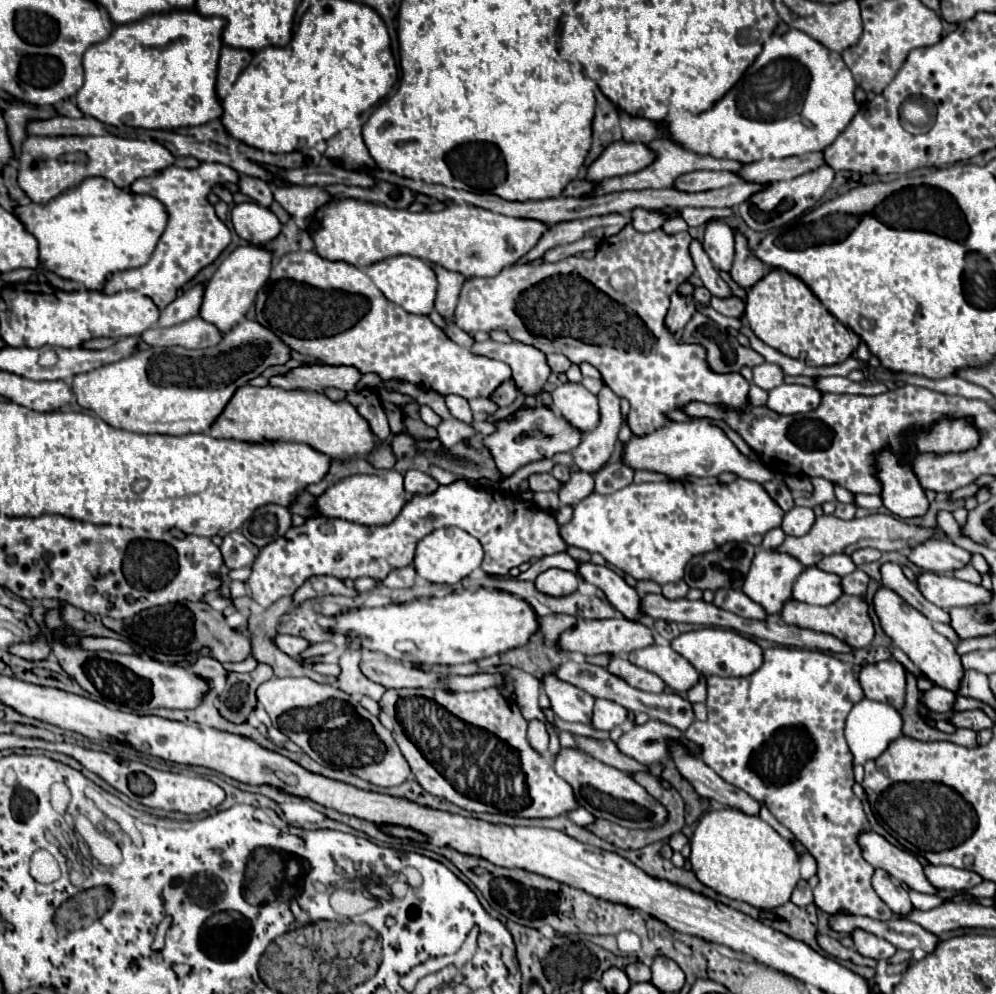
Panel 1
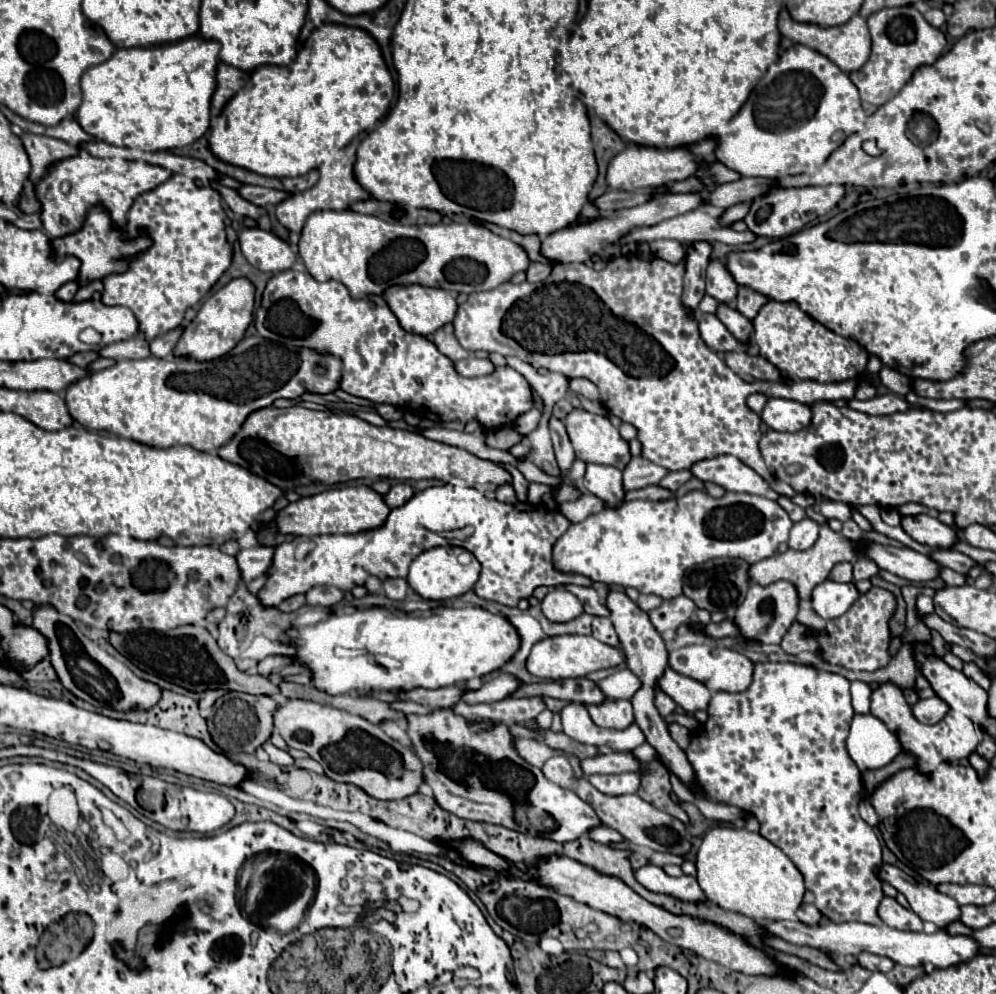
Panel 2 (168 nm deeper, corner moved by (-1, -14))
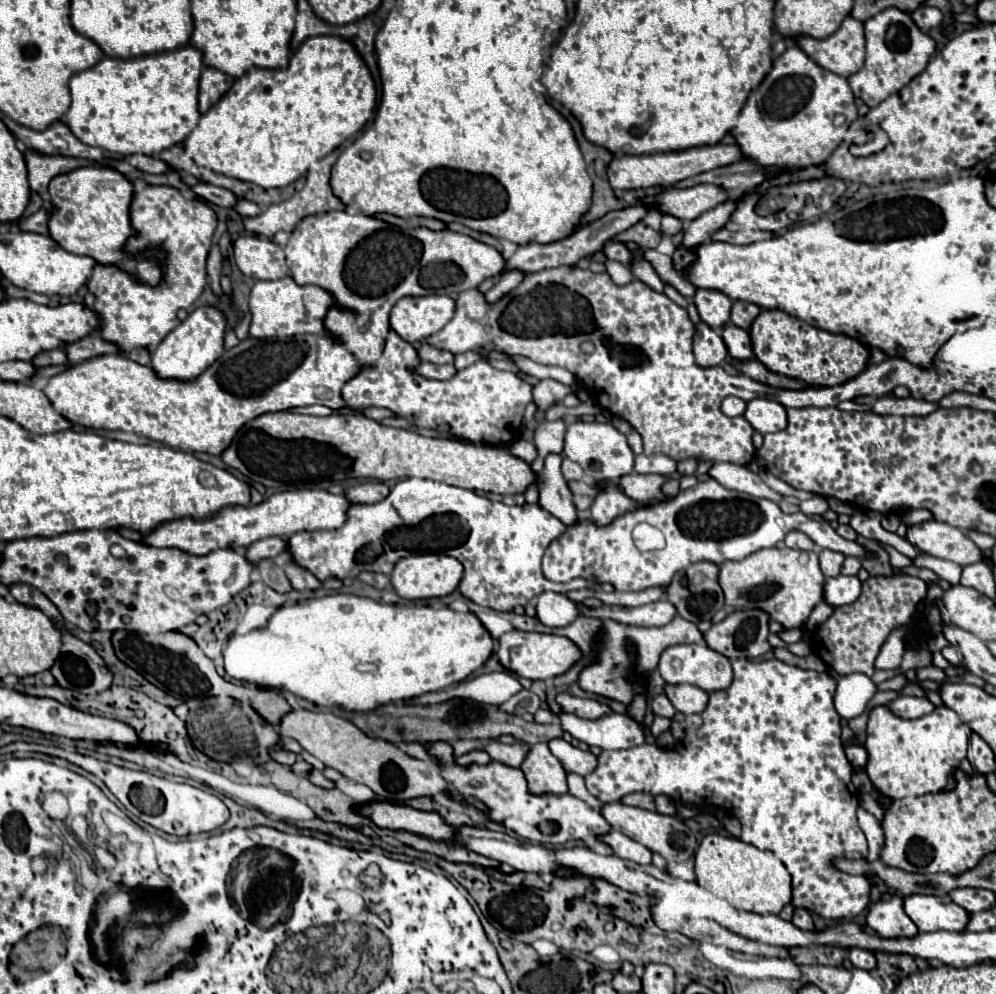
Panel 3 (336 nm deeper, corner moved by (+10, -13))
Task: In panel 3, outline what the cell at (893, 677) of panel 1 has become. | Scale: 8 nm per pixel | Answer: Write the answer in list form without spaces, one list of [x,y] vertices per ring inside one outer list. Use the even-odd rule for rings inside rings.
[[[878,705],[868,715],[866,731],[866,773],[872,783],[876,783],[876,789],[890,799],[918,797],[928,791],[948,789],[952,785],[952,771],[966,757],[968,739],[972,735],[970,727],[944,705],[914,721],[900,719],[886,705]]]

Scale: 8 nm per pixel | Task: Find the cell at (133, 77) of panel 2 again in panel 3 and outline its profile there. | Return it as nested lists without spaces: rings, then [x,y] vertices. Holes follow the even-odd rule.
[[[192,45],[134,59],[104,57],[98,65],[72,75],[72,103],[64,121],[86,145],[118,155],[156,155],[182,143],[198,125],[198,77],[202,67],[202,53]]]

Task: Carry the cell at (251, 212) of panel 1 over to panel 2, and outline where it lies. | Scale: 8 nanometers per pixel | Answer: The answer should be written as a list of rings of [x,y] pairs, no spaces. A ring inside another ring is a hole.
[[[245,228],[239,234],[239,244],[247,262],[261,272],[291,270],[297,260],[295,252],[285,240],[261,228]]]

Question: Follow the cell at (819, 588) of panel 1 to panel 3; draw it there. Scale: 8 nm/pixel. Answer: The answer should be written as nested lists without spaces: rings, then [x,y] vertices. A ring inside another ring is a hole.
[[[838,575],[834,579],[826,579],[824,583],[824,601],[832,607],[854,603],[860,595],[860,581],[858,577]]]

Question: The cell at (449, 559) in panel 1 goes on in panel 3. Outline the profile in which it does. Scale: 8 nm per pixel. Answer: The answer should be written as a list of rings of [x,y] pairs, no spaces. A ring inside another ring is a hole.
[[[424,553],[424,555],[410,555],[398,561],[392,571],[392,587],[404,599],[430,599],[430,597],[444,597],[456,591],[460,579],[464,575],[464,567],[458,559],[438,553]]]

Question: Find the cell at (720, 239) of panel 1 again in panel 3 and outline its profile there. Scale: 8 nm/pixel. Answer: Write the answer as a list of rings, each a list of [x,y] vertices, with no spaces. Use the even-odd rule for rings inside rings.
[[[696,289],[694,303],[702,321],[706,321],[712,329],[720,329],[730,321],[732,299],[716,289]]]

